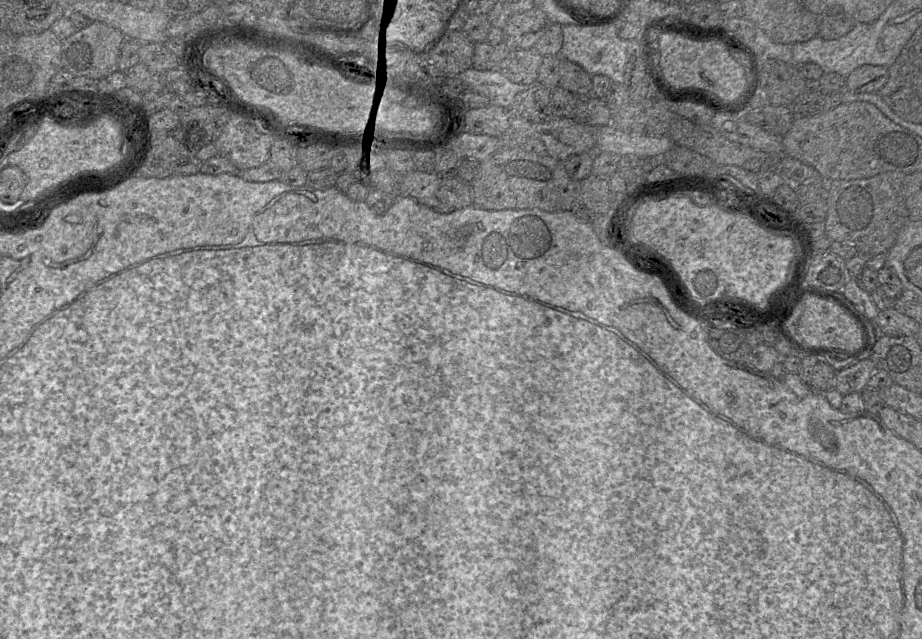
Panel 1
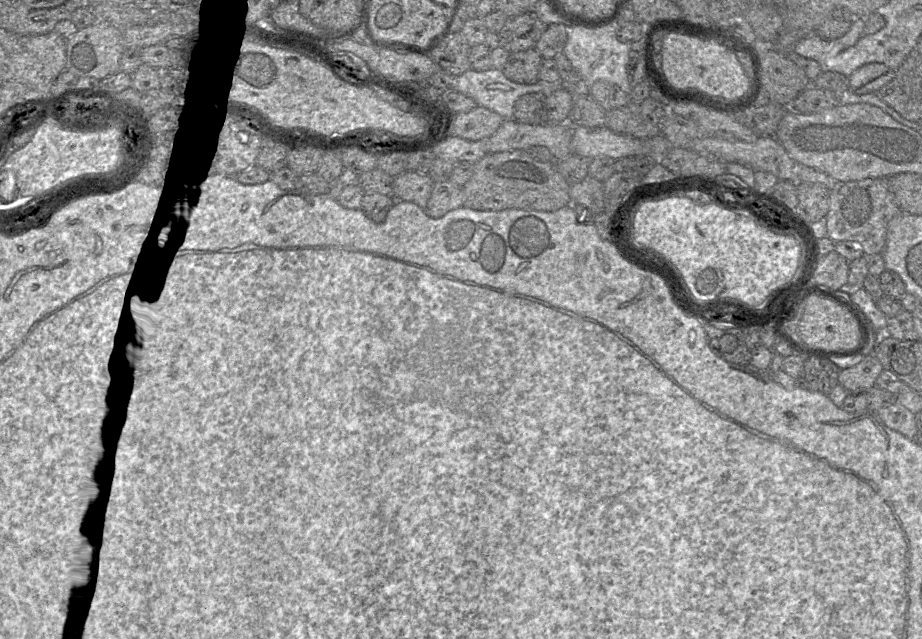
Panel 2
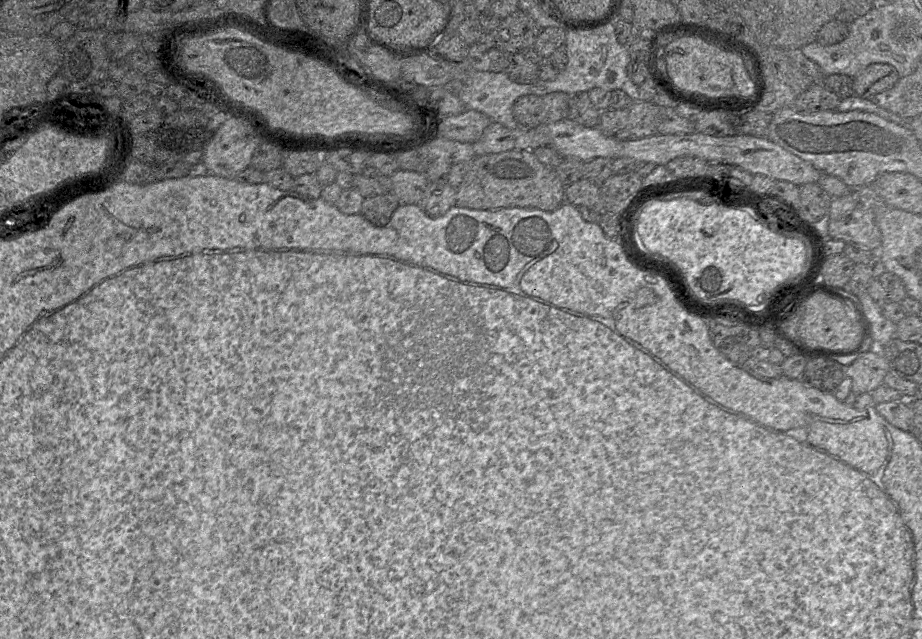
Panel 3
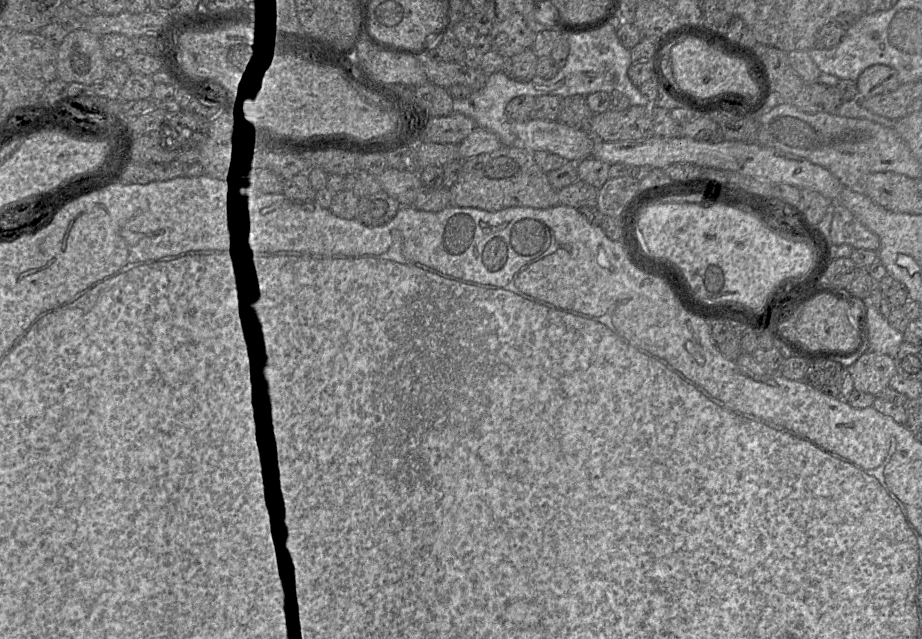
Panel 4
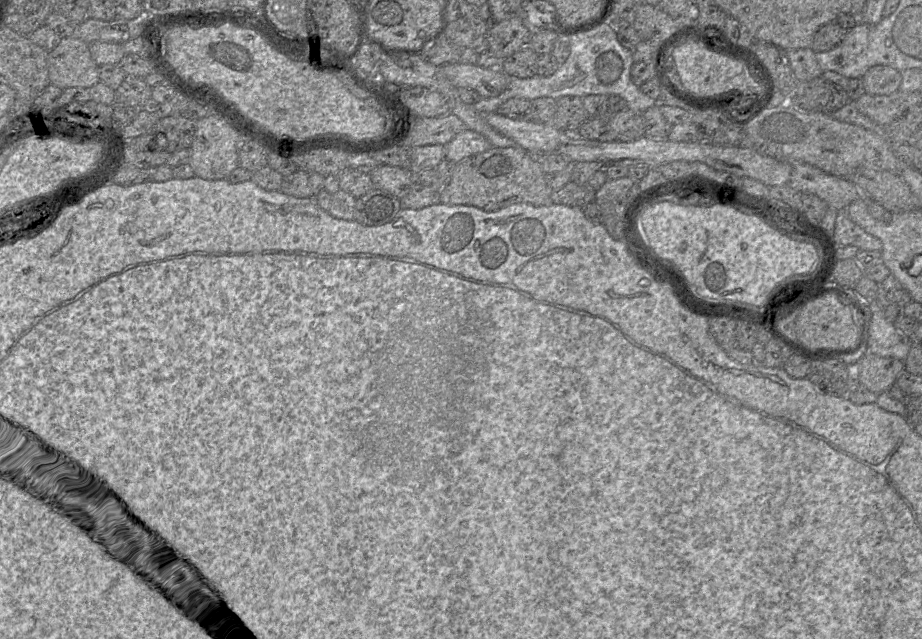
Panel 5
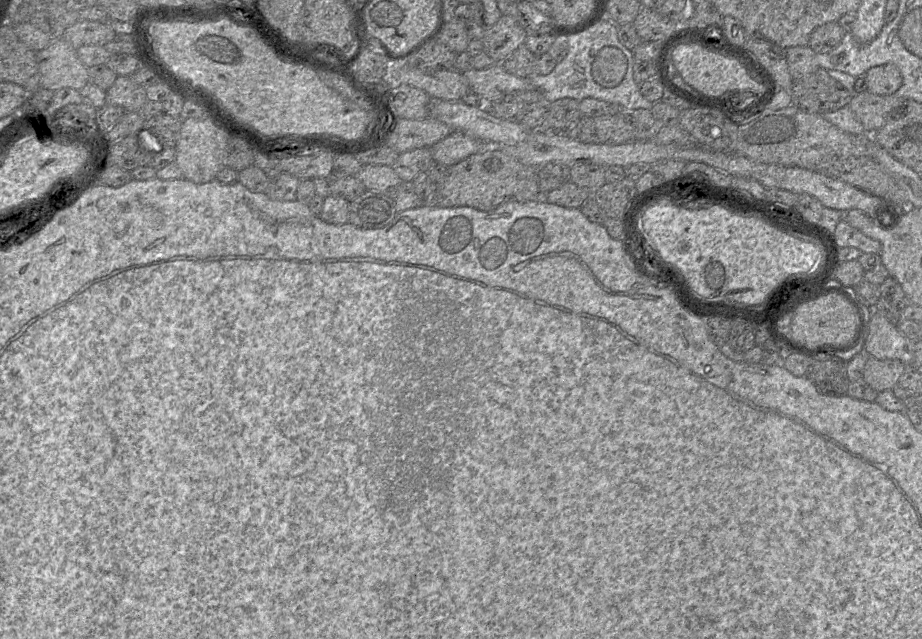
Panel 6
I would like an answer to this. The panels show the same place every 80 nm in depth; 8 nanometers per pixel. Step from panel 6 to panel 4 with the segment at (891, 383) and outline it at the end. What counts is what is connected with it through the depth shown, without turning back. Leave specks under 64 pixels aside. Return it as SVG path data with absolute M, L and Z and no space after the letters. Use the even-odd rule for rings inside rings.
M869 351L847 367L854 389L877 396L896 374L894 357Z

